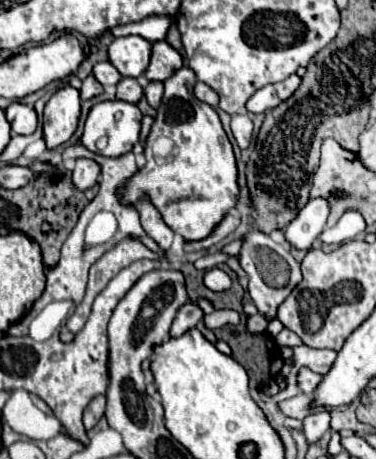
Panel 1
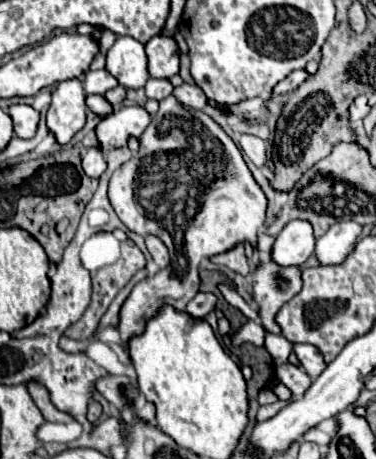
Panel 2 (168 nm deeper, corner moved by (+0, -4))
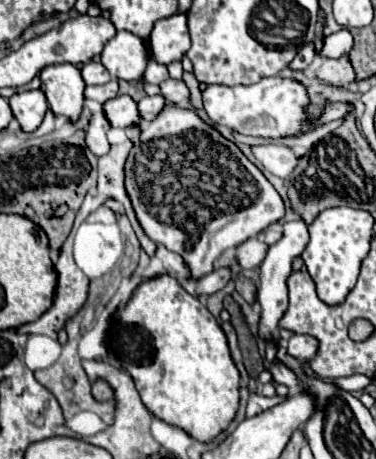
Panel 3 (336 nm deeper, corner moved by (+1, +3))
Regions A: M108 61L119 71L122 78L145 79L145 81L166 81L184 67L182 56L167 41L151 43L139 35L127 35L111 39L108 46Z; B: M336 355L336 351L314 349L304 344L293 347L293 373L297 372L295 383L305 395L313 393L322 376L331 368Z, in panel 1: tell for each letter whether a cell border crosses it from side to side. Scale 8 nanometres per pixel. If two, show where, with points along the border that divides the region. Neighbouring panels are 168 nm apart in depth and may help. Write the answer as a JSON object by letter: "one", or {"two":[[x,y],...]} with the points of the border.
{"A":{"two":[[152,43],[150,46],[149,62],[142,76],[143,78]]},"B":{"two":[[297,372],[301,367],[307,367],[322,375]]}}

